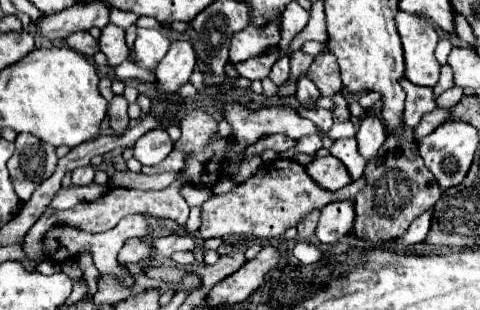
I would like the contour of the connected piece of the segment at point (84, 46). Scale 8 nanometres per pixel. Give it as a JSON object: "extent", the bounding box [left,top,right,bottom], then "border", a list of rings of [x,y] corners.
{"extent":[66,31,98,55],"border":[[[88,31],[72,33],[72,35],[66,39],[66,43],[68,43],[74,51],[78,51],[78,53],[82,53],[82,55],[94,55],[94,53],[98,51],[98,41],[96,41]]]}

